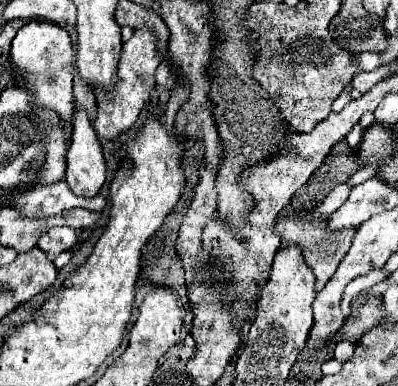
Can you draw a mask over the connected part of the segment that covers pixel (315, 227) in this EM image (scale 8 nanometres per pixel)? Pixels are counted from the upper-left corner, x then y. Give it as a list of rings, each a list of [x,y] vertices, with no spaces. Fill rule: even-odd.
[[[282,217],[276,223],[276,231],[282,237],[282,247],[284,243],[302,243],[304,247],[304,259],[308,261],[308,267],[312,267],[314,275],[316,275],[316,289],[320,291],[336,273],[340,261],[344,259],[344,255],[348,253],[352,239],[356,235],[356,229],[344,229],[344,231],[330,231],[328,229],[328,217],[304,217],[304,219],[290,219],[290,217]]]

